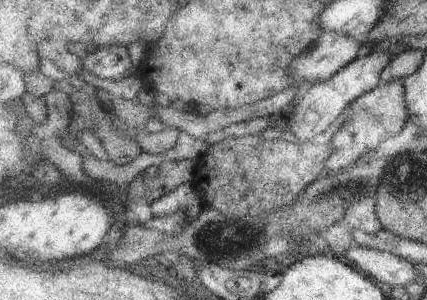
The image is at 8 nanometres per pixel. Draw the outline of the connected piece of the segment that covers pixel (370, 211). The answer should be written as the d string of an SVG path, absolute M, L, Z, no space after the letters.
M361 197L354 199L347 209L345 225L351 228L361 229L370 235L377 234L384 226L376 213L376 199L373 197Z

